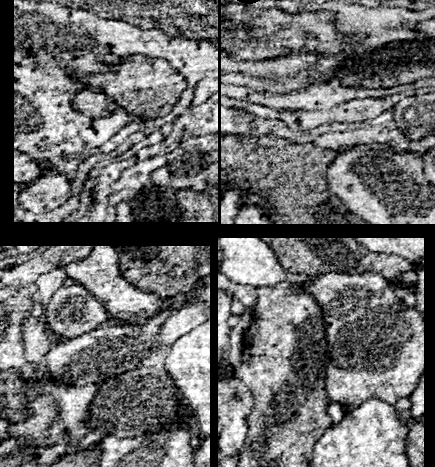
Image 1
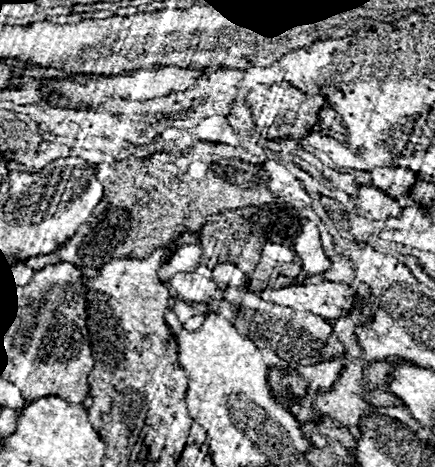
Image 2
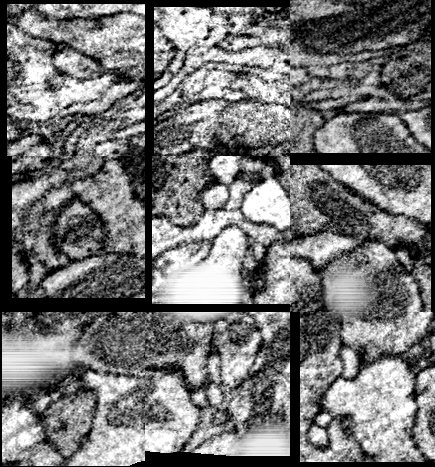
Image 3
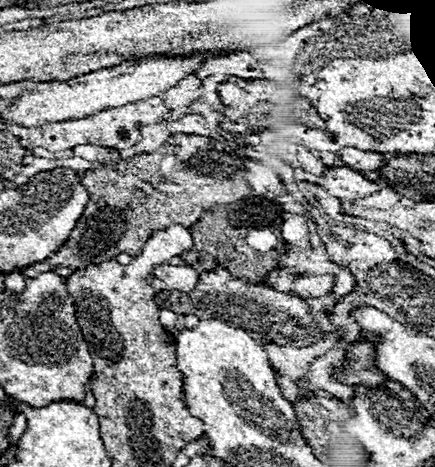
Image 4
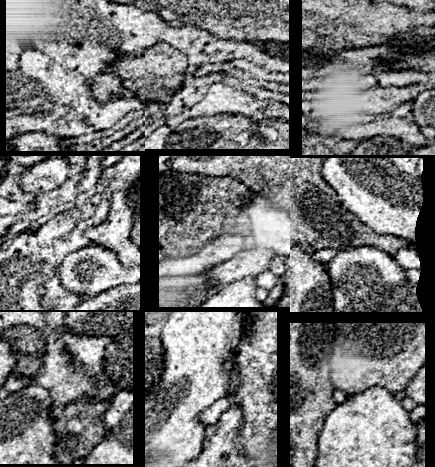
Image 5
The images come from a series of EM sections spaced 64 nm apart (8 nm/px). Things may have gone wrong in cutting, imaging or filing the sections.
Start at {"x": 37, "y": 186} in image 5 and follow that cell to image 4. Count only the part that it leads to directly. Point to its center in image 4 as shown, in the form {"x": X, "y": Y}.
{"x": 344, "y": 183}

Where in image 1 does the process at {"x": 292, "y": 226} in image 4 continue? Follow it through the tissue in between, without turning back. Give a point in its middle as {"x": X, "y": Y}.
{"x": 99, "y": 273}

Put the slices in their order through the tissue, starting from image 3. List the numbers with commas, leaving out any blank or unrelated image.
3, 1, 5, 2, 4

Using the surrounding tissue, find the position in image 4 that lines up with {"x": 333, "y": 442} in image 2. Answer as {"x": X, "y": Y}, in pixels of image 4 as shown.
{"x": 341, "y": 427}

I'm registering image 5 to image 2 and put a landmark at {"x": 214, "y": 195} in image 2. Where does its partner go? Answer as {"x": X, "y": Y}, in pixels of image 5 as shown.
{"x": 241, "y": 165}

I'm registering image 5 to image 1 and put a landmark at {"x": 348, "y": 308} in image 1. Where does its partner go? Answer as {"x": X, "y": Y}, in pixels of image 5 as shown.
{"x": 351, "y": 287}

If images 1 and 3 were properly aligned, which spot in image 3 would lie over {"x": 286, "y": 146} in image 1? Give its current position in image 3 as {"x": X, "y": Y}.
{"x": 289, "y": 114}

